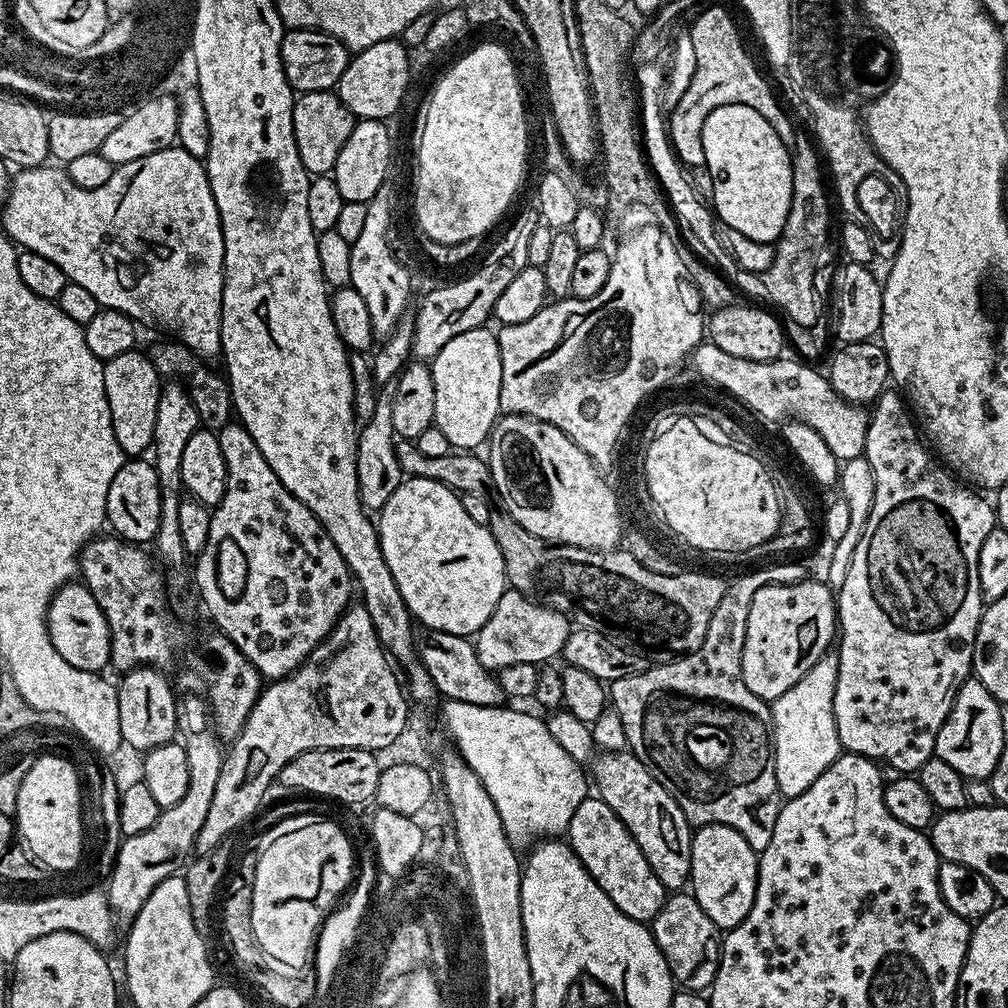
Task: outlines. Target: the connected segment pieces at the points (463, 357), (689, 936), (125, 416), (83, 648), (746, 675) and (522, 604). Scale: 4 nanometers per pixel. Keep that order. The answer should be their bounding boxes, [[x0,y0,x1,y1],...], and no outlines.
[[430,326,502,450],[650,890,722,993],[104,350,162,458],[48,582,110,673],[742,578,838,701],[474,590,569,670]]

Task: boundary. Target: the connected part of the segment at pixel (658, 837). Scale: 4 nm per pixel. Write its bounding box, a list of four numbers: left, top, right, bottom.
[590,750,694,890]

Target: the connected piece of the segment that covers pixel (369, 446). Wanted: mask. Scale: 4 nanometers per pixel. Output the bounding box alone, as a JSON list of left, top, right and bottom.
[356,379,406,514]

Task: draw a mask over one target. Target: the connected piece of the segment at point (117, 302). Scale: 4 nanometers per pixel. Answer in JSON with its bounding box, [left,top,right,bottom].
[2,146,224,358]

